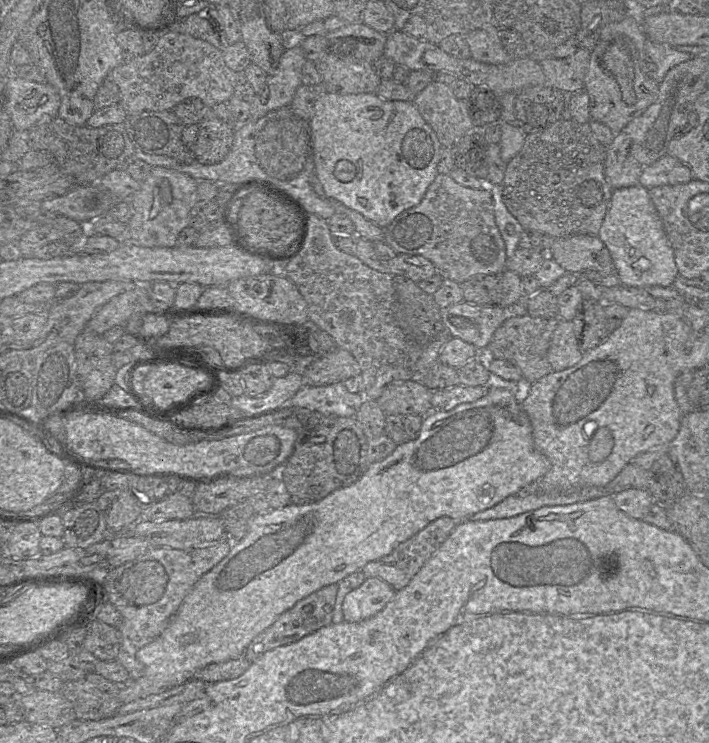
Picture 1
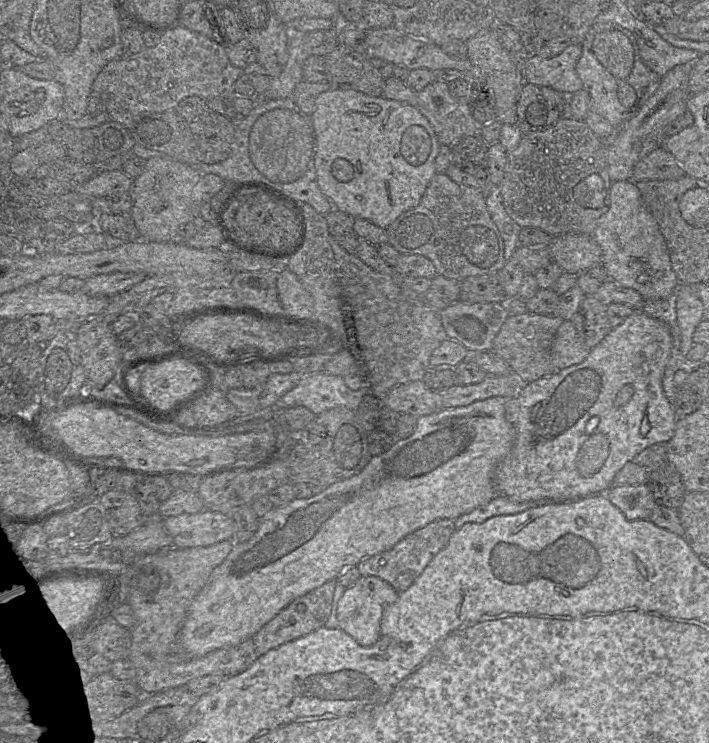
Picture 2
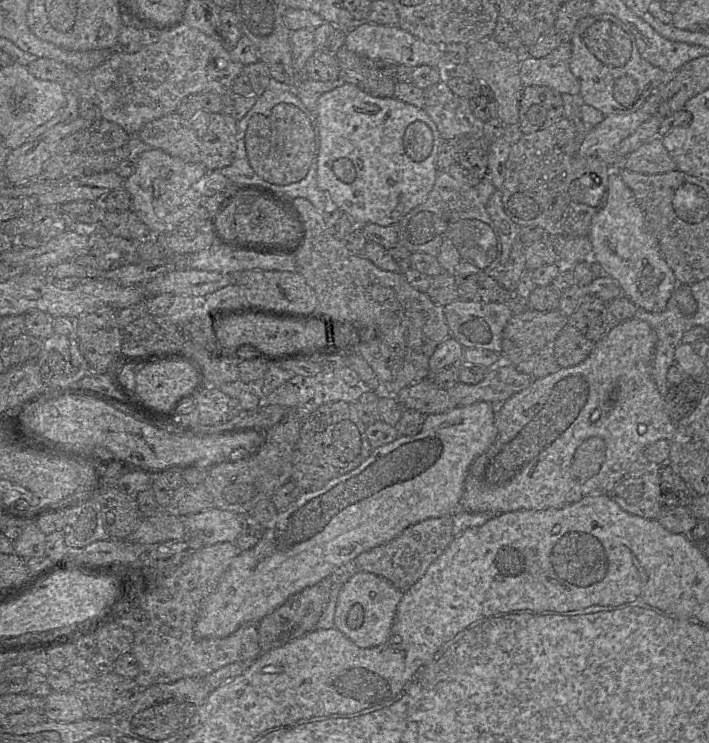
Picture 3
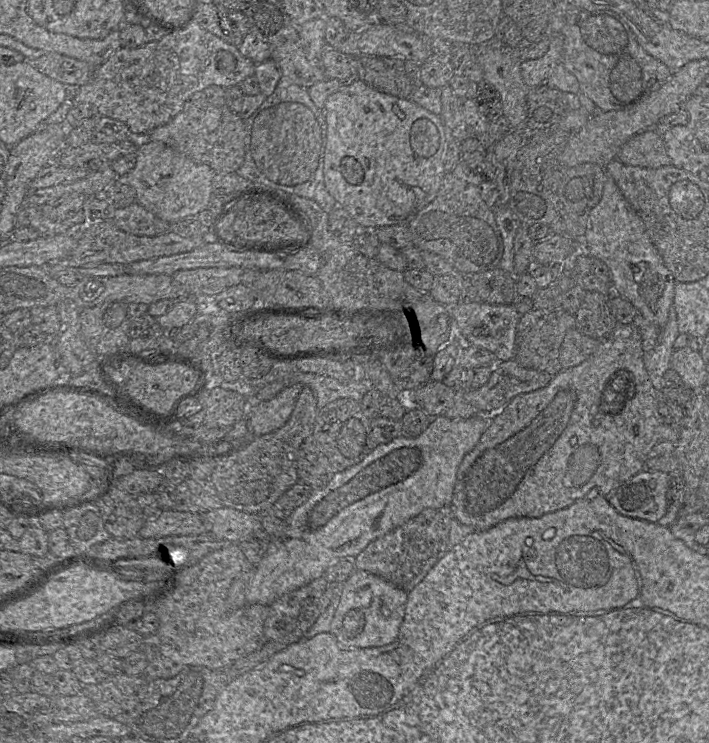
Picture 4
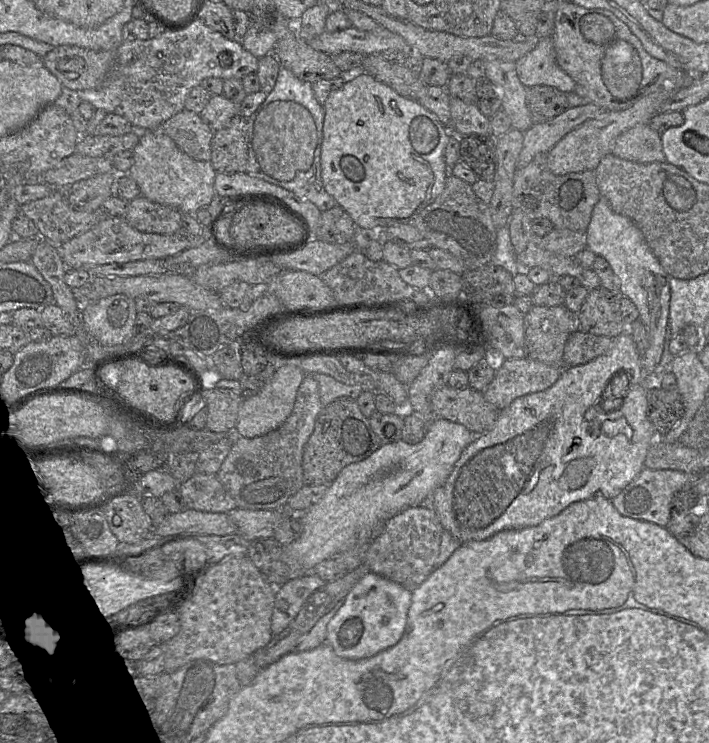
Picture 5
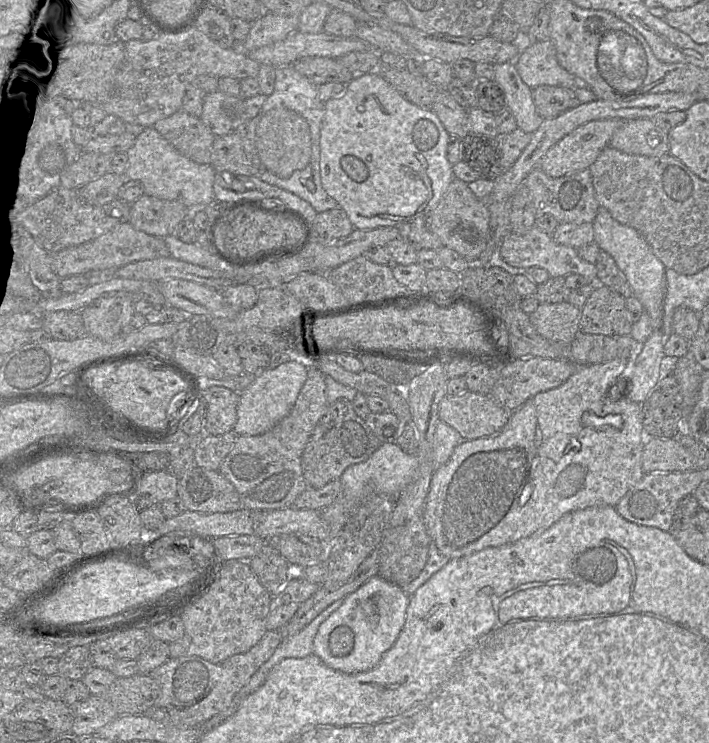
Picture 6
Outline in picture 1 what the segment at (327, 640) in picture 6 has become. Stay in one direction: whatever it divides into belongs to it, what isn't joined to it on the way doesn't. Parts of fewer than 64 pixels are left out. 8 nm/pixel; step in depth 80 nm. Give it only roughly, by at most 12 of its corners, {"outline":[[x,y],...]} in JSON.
{"outline":[[366,578],[344,598],[344,621],[358,623],[395,596],[380,578]]}

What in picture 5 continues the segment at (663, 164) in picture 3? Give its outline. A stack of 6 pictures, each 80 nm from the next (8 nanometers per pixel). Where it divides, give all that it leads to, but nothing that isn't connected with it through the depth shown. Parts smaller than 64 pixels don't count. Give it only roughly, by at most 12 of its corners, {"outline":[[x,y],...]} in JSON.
{"outline":[[638,124],[612,153],[638,163],[666,161],[661,134]]}

